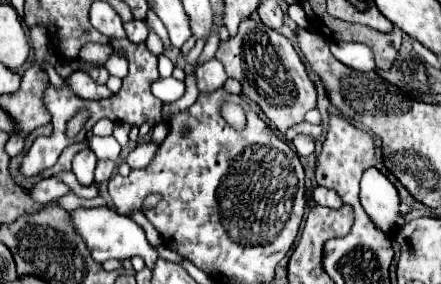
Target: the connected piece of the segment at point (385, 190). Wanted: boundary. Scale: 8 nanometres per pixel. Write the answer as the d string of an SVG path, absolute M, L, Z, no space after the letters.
M368 168L360 182L360 202L370 220L386 234L398 228L400 196L396 186L378 170Z

